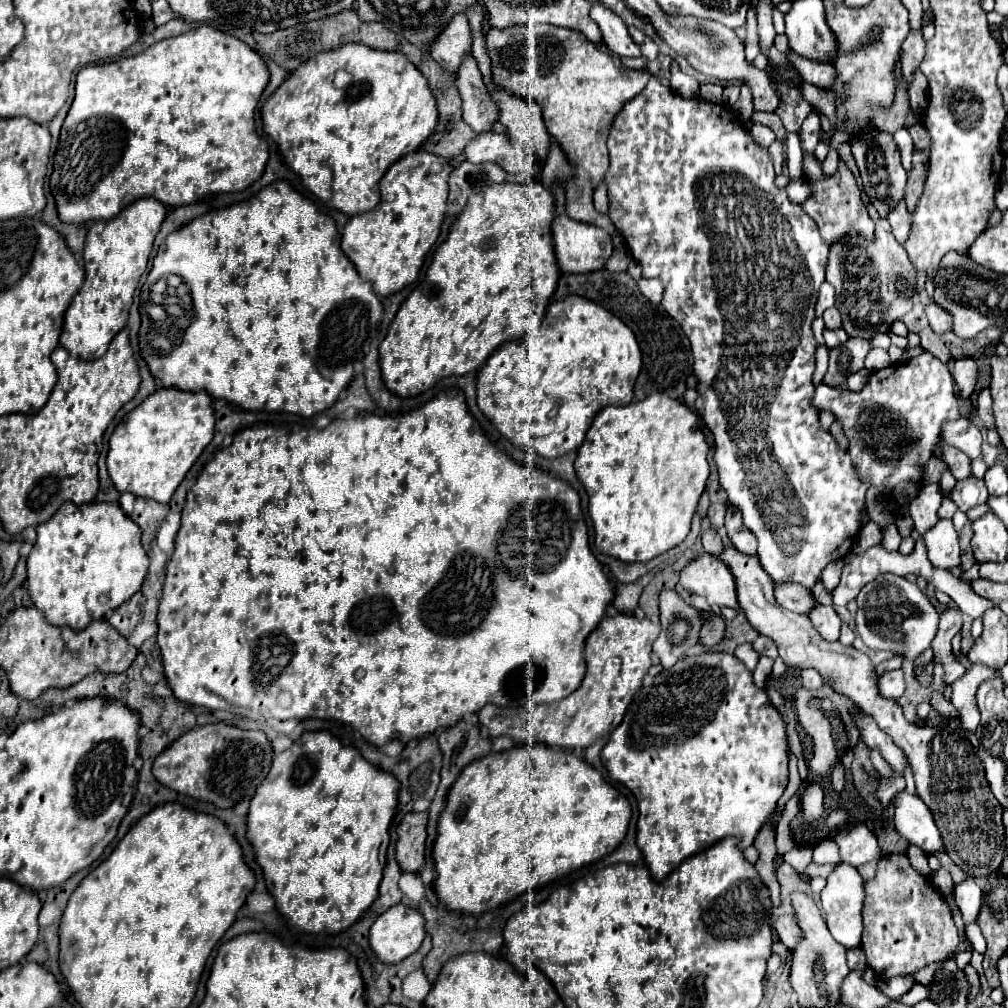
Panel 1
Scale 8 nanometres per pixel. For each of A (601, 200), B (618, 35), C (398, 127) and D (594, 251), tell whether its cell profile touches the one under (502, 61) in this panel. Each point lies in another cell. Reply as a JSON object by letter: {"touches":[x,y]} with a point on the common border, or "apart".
{"A":{"touches":[592,198]},"B":{"touches":[610,49]},"C":"apart","D":{"touches":[578,220]}}

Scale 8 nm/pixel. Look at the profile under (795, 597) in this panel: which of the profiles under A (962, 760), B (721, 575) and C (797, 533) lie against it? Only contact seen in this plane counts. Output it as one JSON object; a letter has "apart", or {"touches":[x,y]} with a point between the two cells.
{"A":{"touches":[785,607]},"B":"apart","C":{"touches":[793,583]}}

